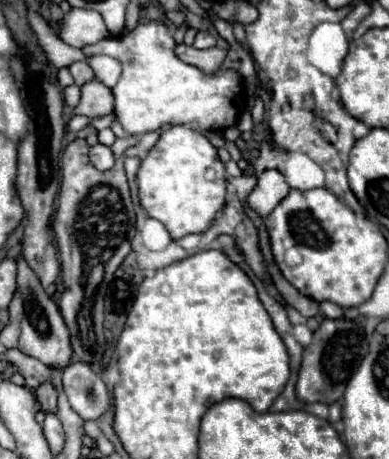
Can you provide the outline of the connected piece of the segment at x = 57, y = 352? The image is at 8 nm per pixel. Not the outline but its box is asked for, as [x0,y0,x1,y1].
[16,257,72,369]

